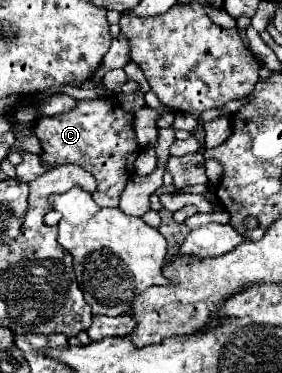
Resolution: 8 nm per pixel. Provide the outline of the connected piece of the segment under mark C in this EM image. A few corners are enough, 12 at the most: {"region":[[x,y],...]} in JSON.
{"region":[[115,98],[43,116],[33,134],[49,164],[97,178],[93,200],[119,204],[141,152]]}

